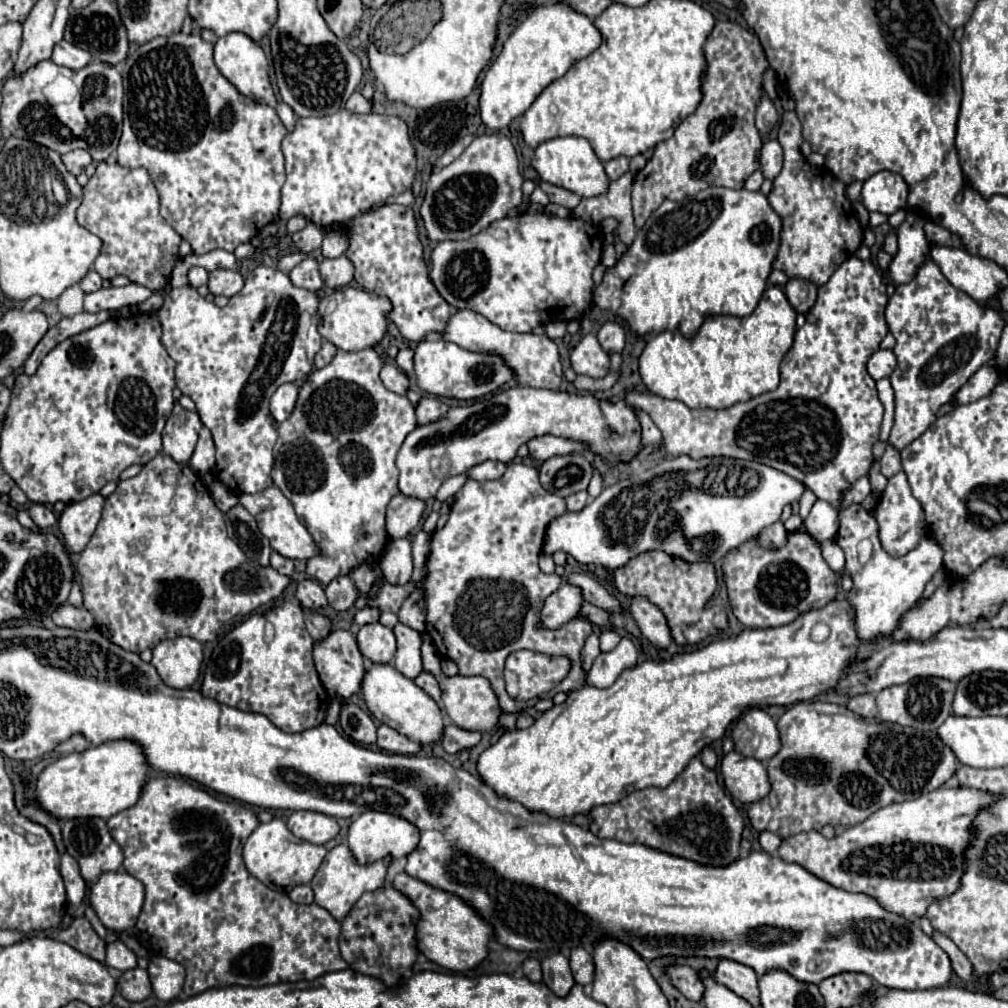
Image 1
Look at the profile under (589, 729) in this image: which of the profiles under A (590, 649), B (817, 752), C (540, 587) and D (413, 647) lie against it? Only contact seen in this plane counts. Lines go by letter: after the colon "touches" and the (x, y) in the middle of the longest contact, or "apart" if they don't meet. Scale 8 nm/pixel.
A: apart
B: touches (791, 704)
C: touches (576, 689)
D: apart

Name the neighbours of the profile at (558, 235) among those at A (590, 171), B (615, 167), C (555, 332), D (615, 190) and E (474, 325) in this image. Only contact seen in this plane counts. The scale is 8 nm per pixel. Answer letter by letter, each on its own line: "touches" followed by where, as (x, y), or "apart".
A: apart
B: apart
C: touches (555, 319)
D: touches (585, 220)
E: touches (491, 321)

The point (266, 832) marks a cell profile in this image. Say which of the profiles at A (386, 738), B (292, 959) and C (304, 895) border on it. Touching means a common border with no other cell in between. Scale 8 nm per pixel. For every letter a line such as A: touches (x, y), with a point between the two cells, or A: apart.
A: apart
B: touches (247, 868)
C: touches (297, 885)

